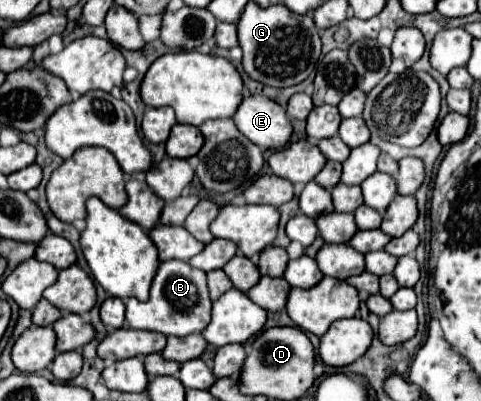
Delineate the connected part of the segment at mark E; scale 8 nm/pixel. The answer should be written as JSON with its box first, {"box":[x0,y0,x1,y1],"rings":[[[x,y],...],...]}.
{"box":[233,95,293,149],"rings":[[[247,95],[233,121],[251,143],[263,149],[283,149],[293,133],[285,109],[263,95]]]}

